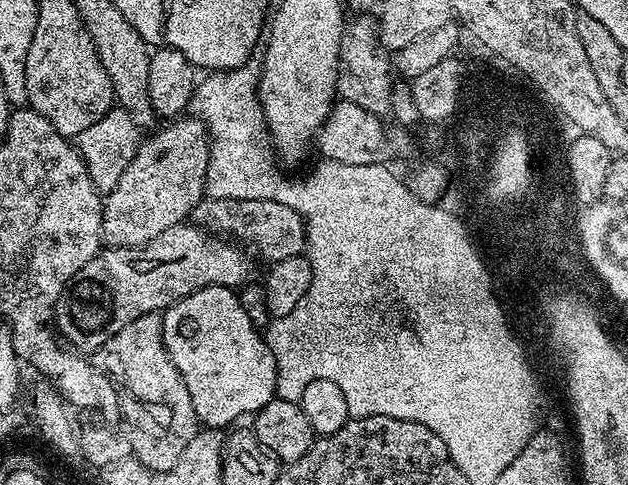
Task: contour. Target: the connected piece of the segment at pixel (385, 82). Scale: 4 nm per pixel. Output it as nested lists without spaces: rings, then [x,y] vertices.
[[[357,17],[346,22],[345,32],[341,35],[341,66],[337,72],[337,95],[367,109],[378,117],[388,116],[389,106],[395,102],[393,85],[394,72],[391,70],[391,59],[384,50],[379,49],[379,27],[369,17]]]

